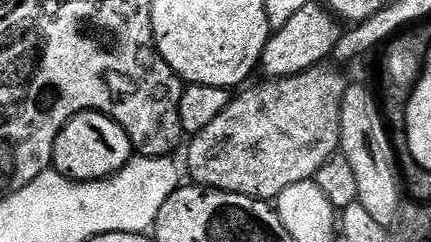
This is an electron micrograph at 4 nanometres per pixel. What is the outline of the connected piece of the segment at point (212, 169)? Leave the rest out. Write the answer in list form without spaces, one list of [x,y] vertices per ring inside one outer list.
[[[323,64],[313,66],[310,70],[301,70],[299,74],[293,74],[291,78],[276,78],[273,80],[263,81],[263,86],[254,86],[251,90],[243,89],[242,95],[231,97],[228,108],[224,108],[224,112],[220,112],[220,116],[216,116],[216,120],[212,120],[212,124],[208,124],[208,128],[204,128],[204,132],[193,135],[189,139],[186,150],[186,166],[190,169],[191,183],[207,186],[213,190],[223,190],[224,192],[232,192],[233,194],[243,194],[249,198],[260,198],[263,200],[274,200],[280,192],[284,192],[284,188],[288,188],[292,184],[300,184],[301,182],[309,182],[317,174],[320,168],[324,168],[324,164],[329,158],[335,157],[339,153],[342,141],[340,140],[340,108],[342,107],[342,97],[348,85],[347,79],[344,80],[334,70],[329,70],[329,65]]]

